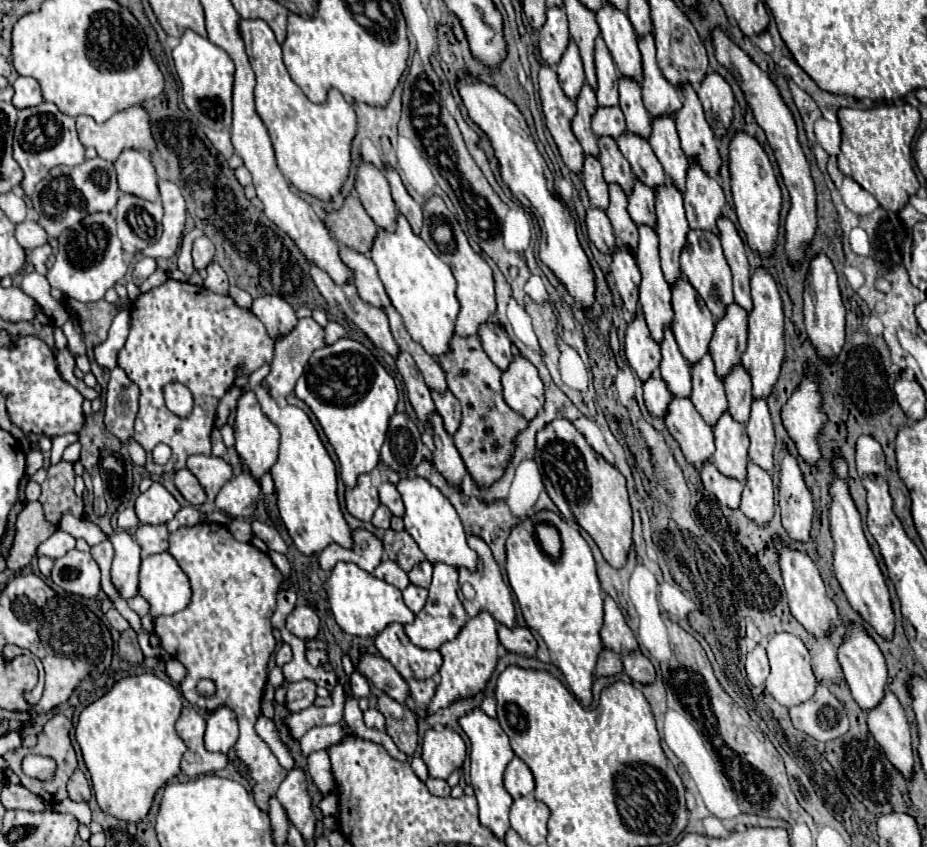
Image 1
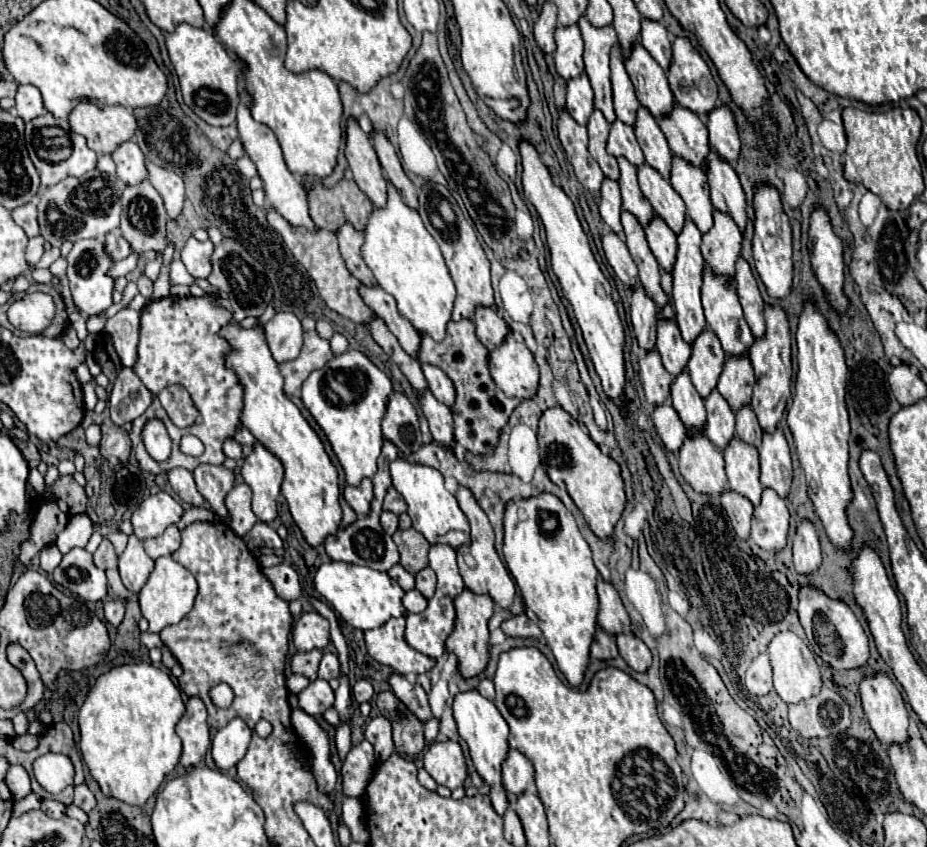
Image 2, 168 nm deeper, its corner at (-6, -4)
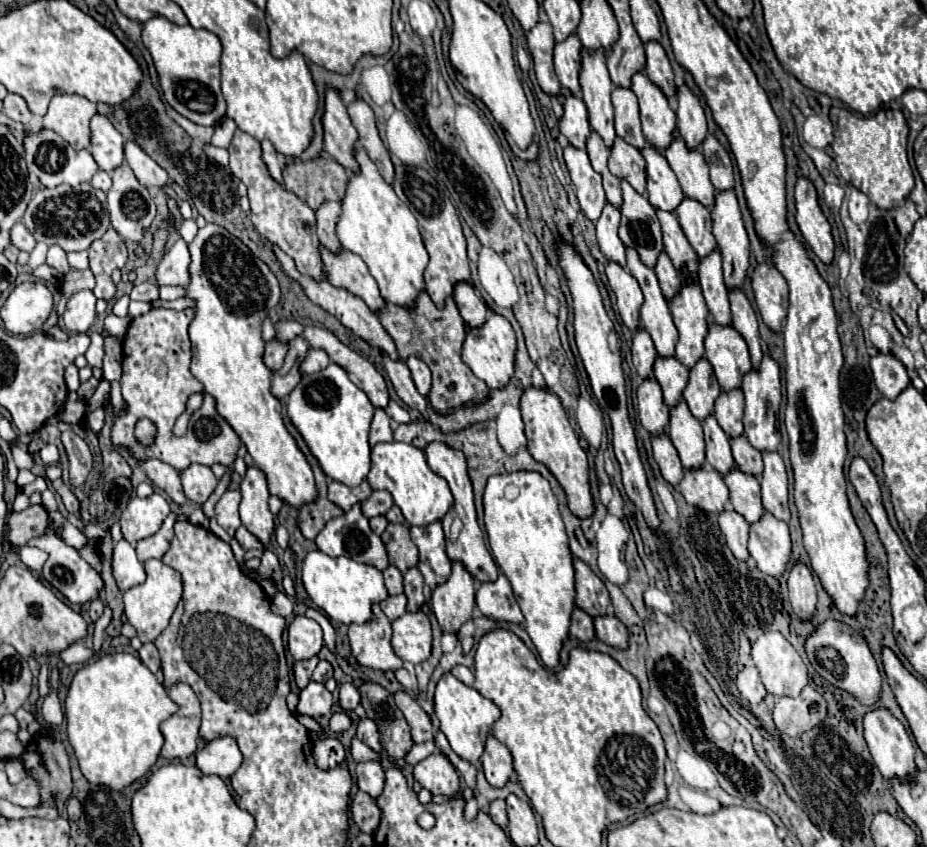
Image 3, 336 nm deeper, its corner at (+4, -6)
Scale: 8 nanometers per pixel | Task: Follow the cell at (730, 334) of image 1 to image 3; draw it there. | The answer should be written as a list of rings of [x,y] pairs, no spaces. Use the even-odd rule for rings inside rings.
[[[734,389],[734,391],[728,391],[728,393],[722,391],[722,395],[716,399],[714,417],[728,437],[744,435],[742,415],[744,415],[744,395],[742,395],[742,391],[740,389]]]

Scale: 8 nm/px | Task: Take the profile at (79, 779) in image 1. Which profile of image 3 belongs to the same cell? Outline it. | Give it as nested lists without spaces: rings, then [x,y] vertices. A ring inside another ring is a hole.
[[[70,797],[70,799],[66,801],[66,815],[68,815],[70,823],[74,823],[74,821],[80,819],[80,815],[82,815],[82,807],[80,807],[80,803],[78,803],[76,797]]]

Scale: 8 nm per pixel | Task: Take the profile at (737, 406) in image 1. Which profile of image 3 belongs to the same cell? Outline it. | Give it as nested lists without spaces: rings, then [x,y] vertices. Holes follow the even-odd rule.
[[[736,437],[736,439],[730,439],[730,445],[732,445],[732,453],[734,453],[734,459],[736,459],[736,465],[740,467],[740,471],[752,475],[752,477],[758,477],[762,475],[764,471],[764,463],[762,463],[762,453],[756,451],[748,439],[744,437]]]

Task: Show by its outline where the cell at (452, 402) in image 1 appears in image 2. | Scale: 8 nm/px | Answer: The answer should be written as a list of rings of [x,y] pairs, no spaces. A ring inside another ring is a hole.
[[[428,363],[422,365],[422,371],[426,375],[428,389],[432,391],[432,395],[446,407],[452,407],[454,405],[454,383],[450,381],[450,377],[446,377],[446,373],[442,369],[428,365]]]

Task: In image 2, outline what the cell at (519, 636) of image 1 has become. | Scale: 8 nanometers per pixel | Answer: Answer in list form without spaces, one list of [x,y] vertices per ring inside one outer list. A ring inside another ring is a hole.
[[[520,613],[512,619],[506,619],[502,623],[502,631],[508,637],[522,637],[522,639],[534,639],[534,641],[538,641],[542,637],[542,631],[524,613]]]

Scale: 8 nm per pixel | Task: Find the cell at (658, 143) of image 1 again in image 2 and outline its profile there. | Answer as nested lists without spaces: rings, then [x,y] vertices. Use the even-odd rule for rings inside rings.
[[[672,155],[670,185],[684,199],[688,217],[702,233],[706,233],[712,227],[712,203],[706,173],[702,169],[694,169],[694,165],[686,165],[682,157]]]

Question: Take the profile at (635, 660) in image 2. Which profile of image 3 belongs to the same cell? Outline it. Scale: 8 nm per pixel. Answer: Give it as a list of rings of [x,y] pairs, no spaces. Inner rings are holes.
[[[614,613],[594,617],[594,629],[596,629],[596,637],[600,637],[604,643],[616,649],[624,649],[628,645],[628,631]]]

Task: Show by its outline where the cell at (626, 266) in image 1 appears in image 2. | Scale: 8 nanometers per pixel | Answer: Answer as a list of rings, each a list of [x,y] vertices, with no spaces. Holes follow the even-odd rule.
[[[636,285],[632,289],[632,303],[630,303],[630,317],[632,327],[642,349],[654,349],[656,345],[656,305],[650,301],[646,289]]]

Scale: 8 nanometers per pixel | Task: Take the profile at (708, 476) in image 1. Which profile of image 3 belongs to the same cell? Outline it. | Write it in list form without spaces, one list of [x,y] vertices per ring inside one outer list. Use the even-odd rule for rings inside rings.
[[[726,509],[722,515],[718,515],[720,529],[726,537],[726,543],[732,551],[732,555],[740,561],[748,561],[748,529],[750,525],[742,515],[738,515],[734,509]]]

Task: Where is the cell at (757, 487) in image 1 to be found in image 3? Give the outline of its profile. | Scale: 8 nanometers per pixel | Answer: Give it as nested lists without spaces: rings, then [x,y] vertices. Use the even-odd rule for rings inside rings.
[[[764,513],[758,523],[750,525],[748,551],[760,571],[772,577],[780,577],[786,571],[792,553],[788,525],[770,513]]]

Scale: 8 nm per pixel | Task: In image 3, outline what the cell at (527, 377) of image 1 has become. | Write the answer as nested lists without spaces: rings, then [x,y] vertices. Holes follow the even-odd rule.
[[[488,309],[484,325],[470,327],[468,333],[466,333],[464,347],[462,347],[464,363],[490,389],[498,389],[498,387],[504,387],[510,381],[512,373],[514,373],[514,355],[516,355],[516,337],[514,337],[512,325],[508,323],[508,319],[504,319],[502,315]]]

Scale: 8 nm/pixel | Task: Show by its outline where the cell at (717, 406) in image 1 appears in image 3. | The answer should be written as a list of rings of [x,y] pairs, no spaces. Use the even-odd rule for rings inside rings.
[[[708,417],[704,421],[704,437],[706,437],[706,461],[714,471],[718,471],[722,477],[736,467],[728,437],[724,435],[722,427],[714,417]]]

